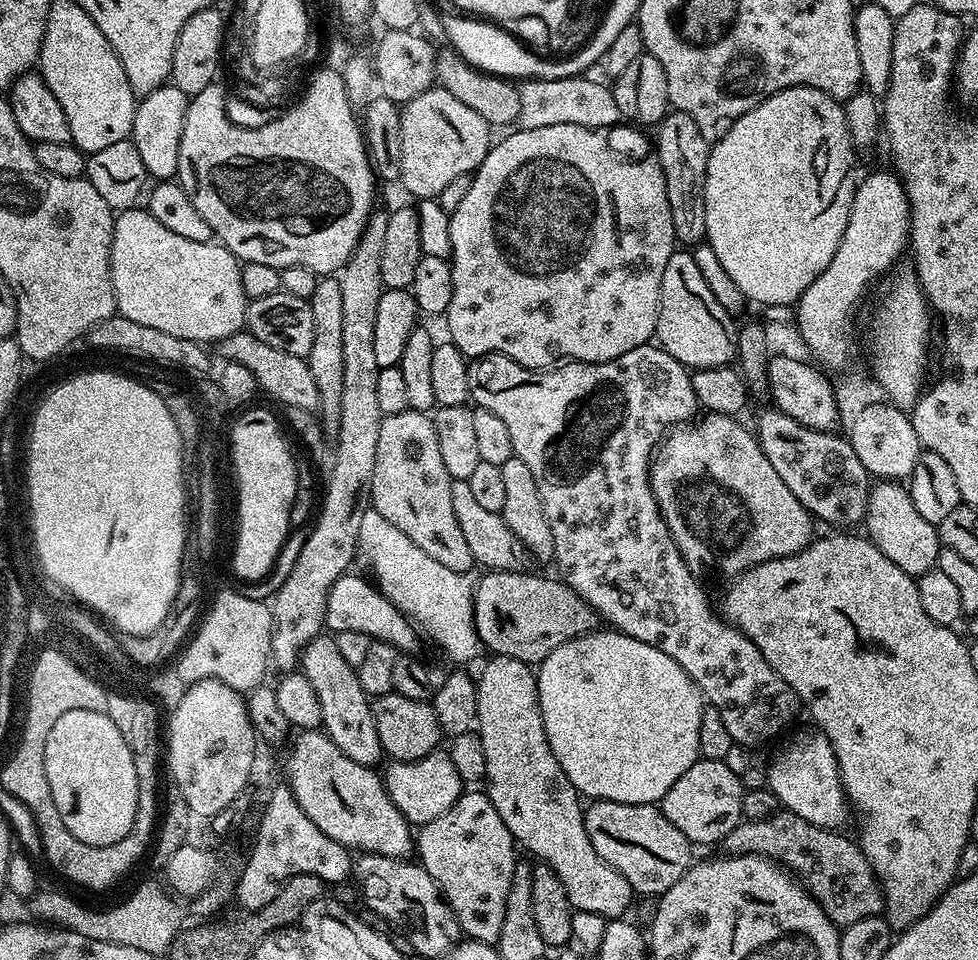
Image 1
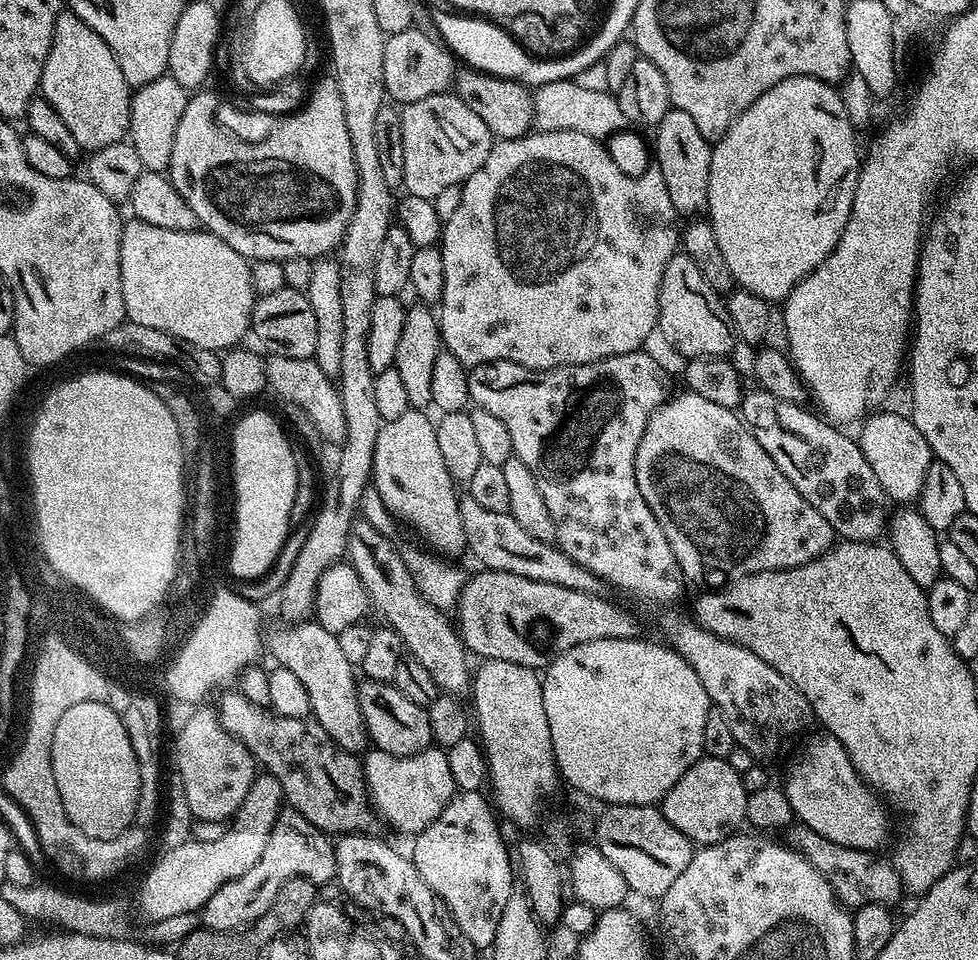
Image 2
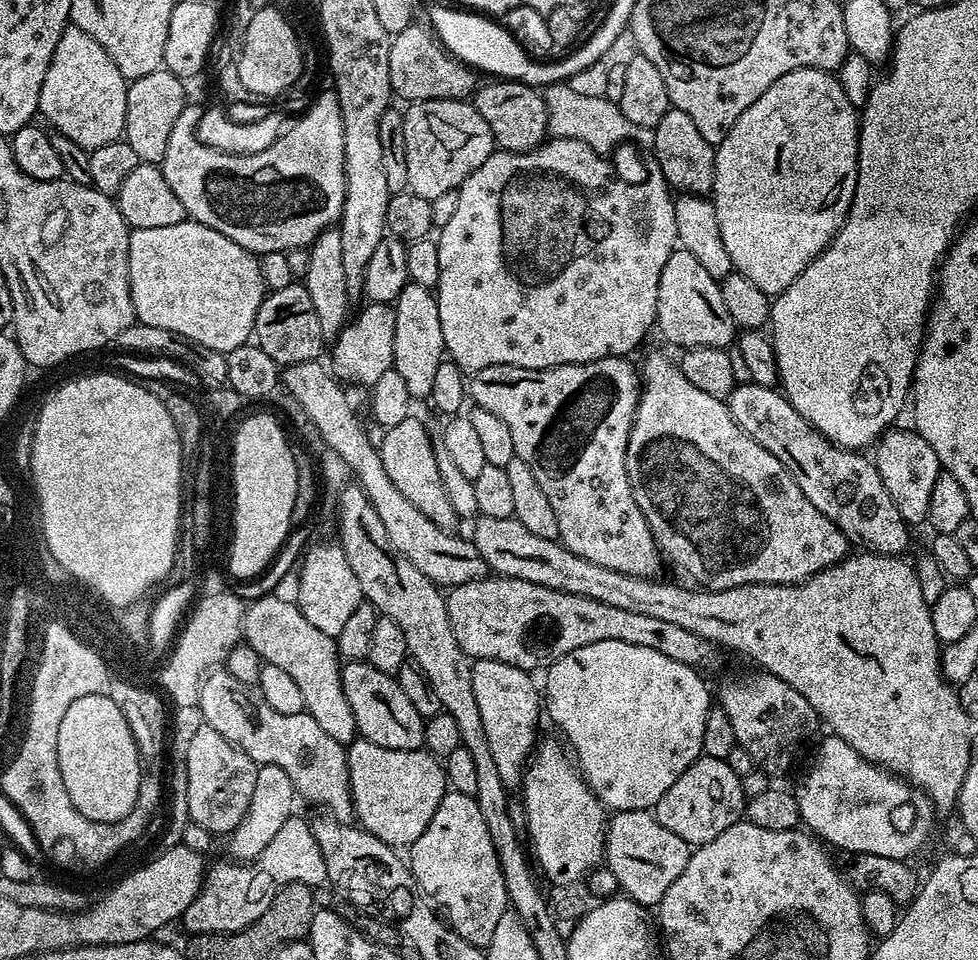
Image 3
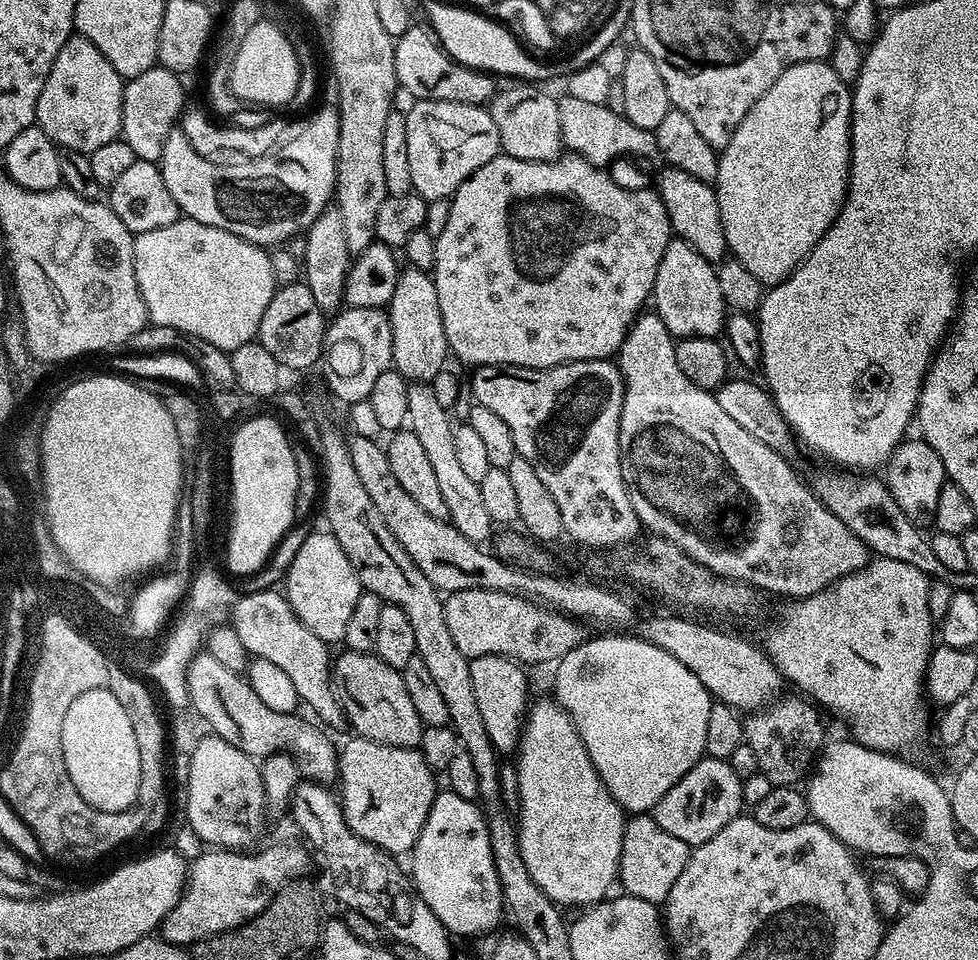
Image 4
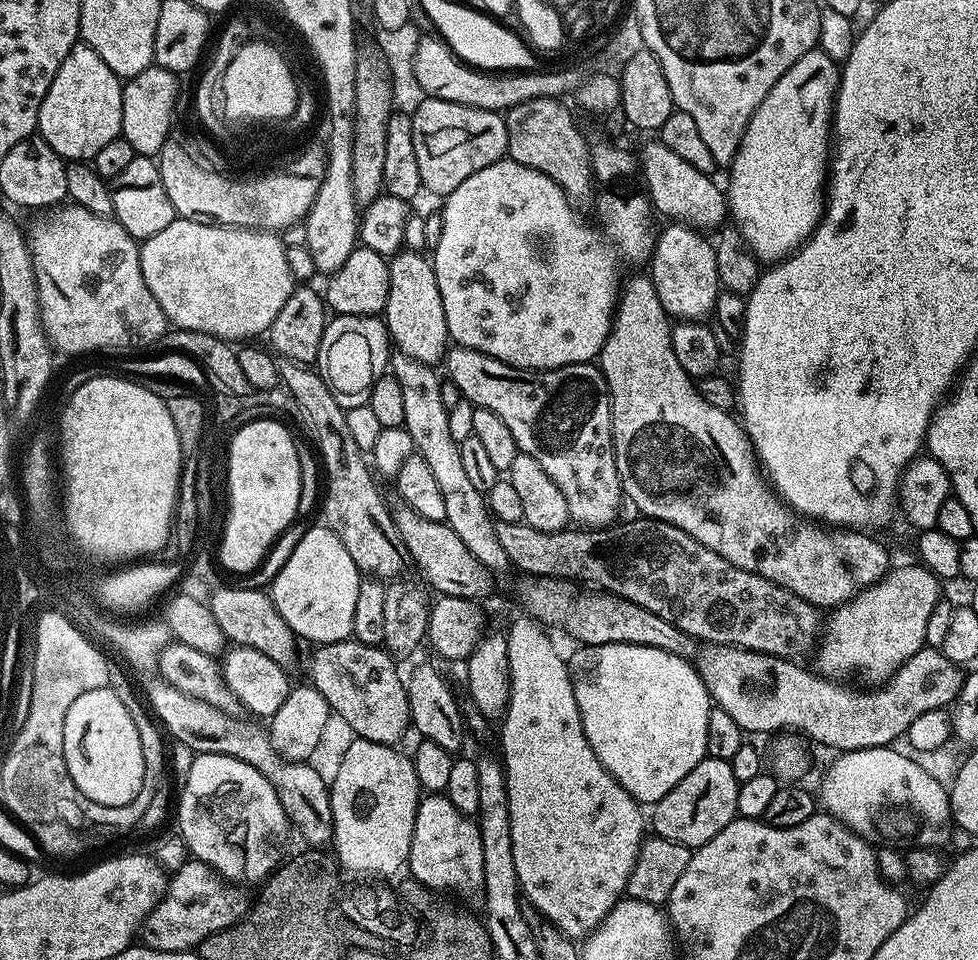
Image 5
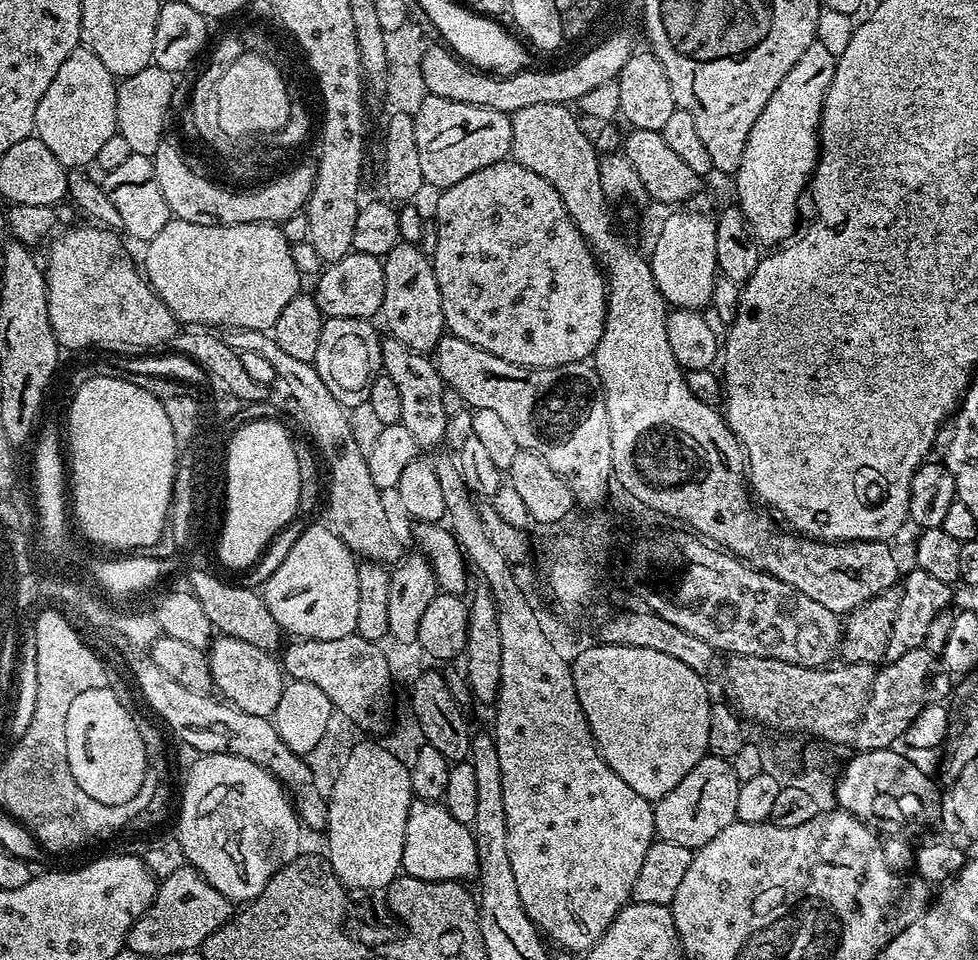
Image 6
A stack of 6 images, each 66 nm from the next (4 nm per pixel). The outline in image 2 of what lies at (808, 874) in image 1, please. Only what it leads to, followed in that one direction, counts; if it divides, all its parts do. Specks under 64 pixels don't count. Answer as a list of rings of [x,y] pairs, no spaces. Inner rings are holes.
[[[799,822],[793,823],[786,835],[787,847],[799,852],[825,876],[843,907],[855,910],[867,904],[881,904],[886,909],[895,909],[902,897],[900,877],[885,857],[883,860],[880,856],[871,856],[871,851],[830,842],[830,838],[822,838],[822,834]]]

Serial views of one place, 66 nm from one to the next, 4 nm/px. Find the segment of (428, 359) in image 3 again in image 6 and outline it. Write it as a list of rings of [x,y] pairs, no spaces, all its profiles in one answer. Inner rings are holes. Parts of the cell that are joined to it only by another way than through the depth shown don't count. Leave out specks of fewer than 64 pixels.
[[[398,243],[383,257],[384,262],[384,301],[380,307],[384,324],[388,327],[387,335],[404,343],[412,351],[425,354],[435,353],[439,343],[446,335],[442,298],[438,290],[438,278],[432,269],[430,257],[415,244]]]

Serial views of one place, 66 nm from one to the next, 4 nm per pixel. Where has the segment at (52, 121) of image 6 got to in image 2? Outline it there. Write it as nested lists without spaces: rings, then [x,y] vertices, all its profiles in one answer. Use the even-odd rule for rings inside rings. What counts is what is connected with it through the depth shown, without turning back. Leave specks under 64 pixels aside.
[[[70,10],[60,12],[56,19],[39,91],[58,118],[66,122],[66,130],[74,134],[81,150],[110,146],[127,137],[132,92],[126,78],[122,78],[122,66],[118,66],[110,46]]]

